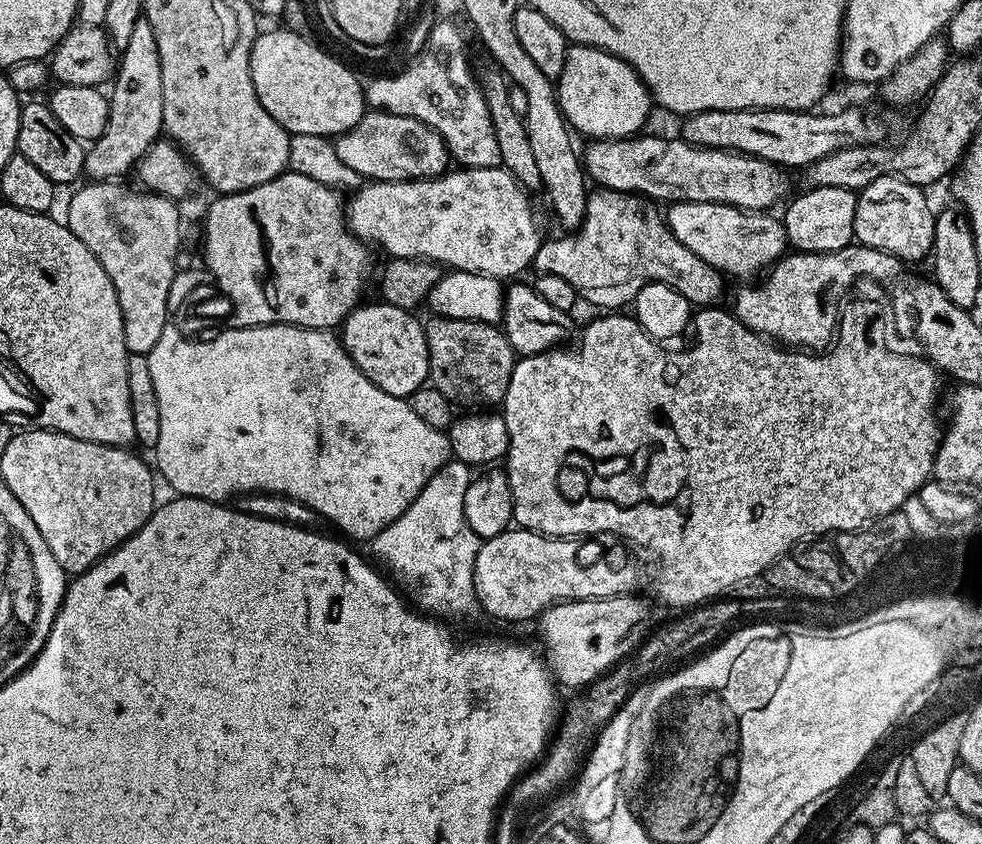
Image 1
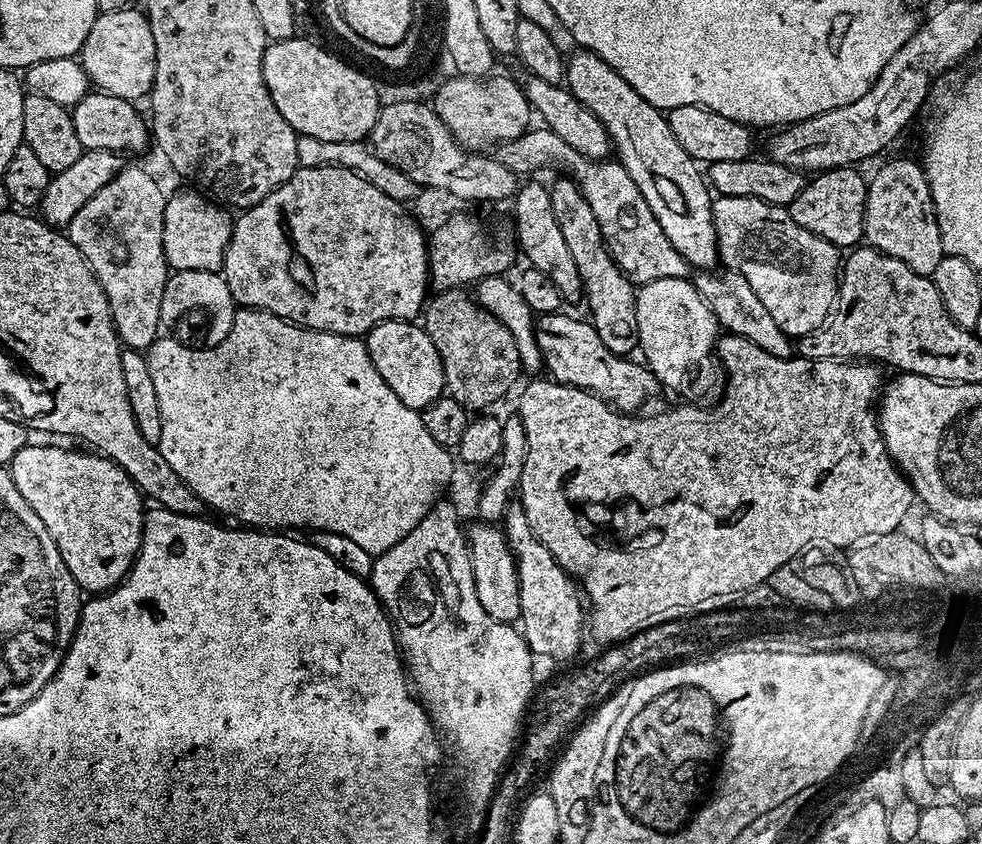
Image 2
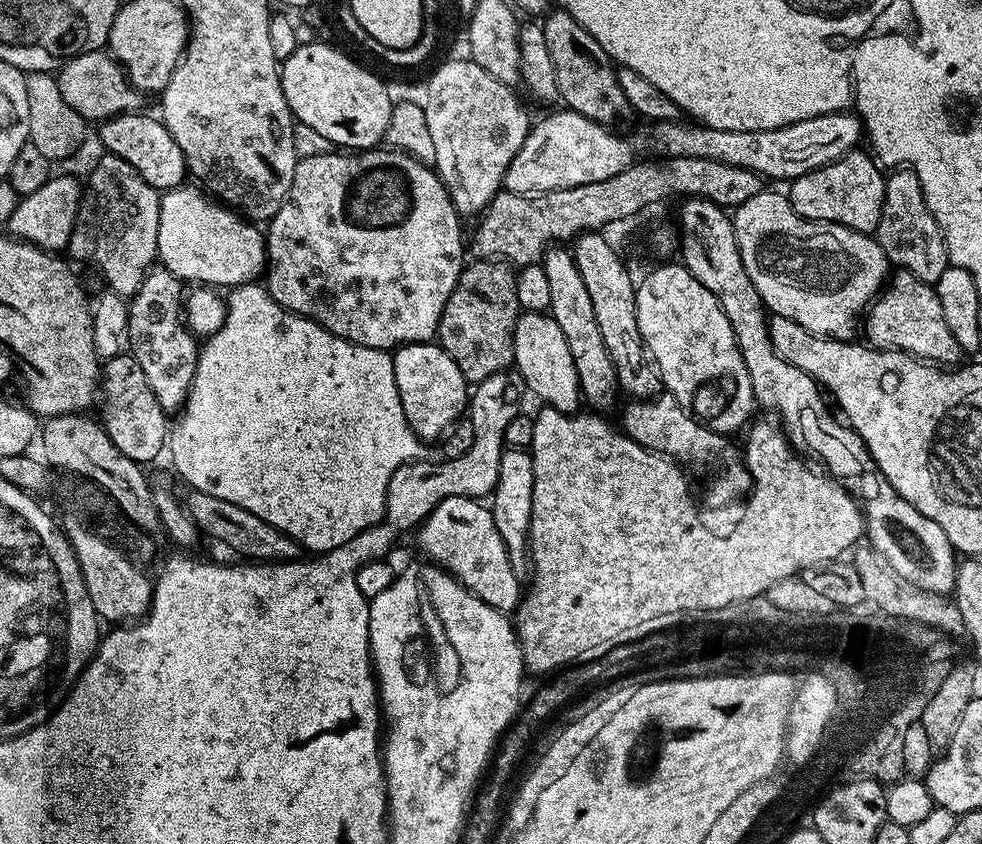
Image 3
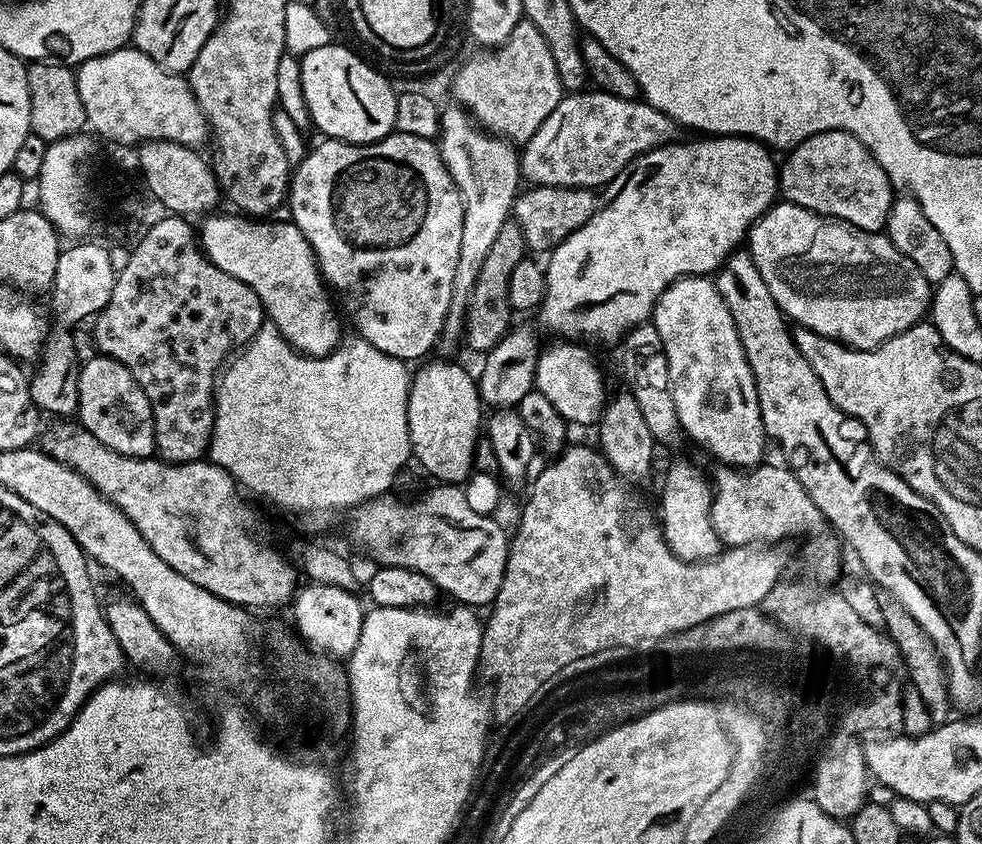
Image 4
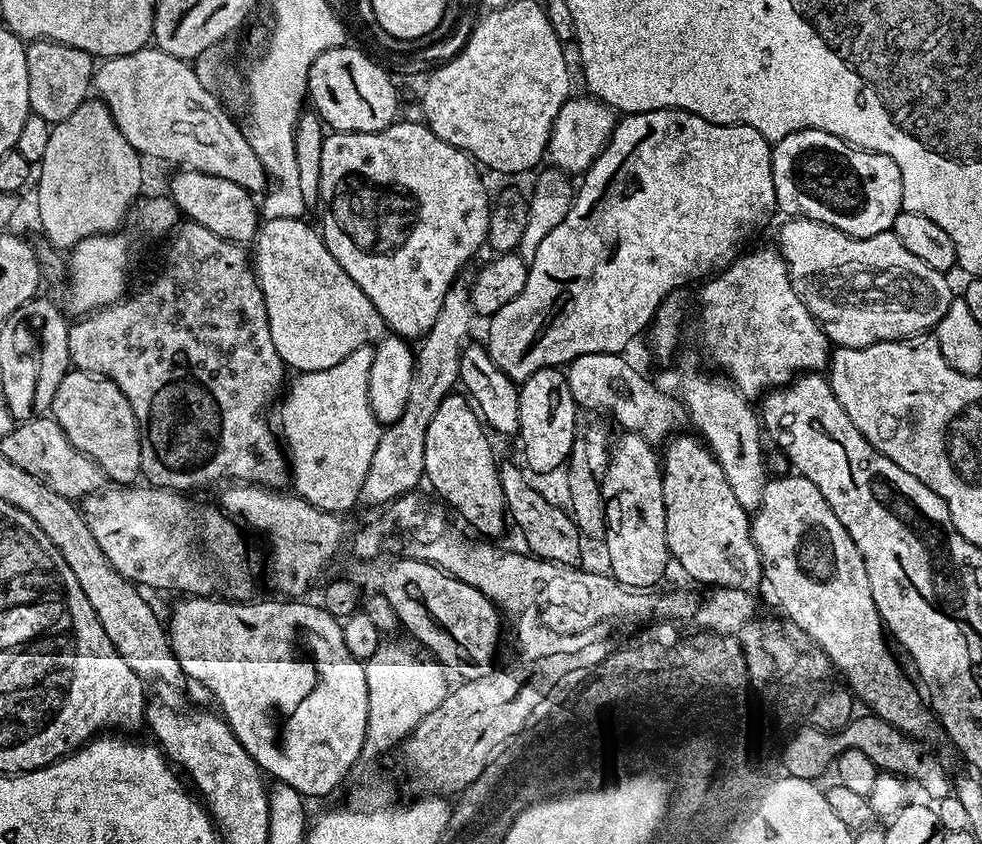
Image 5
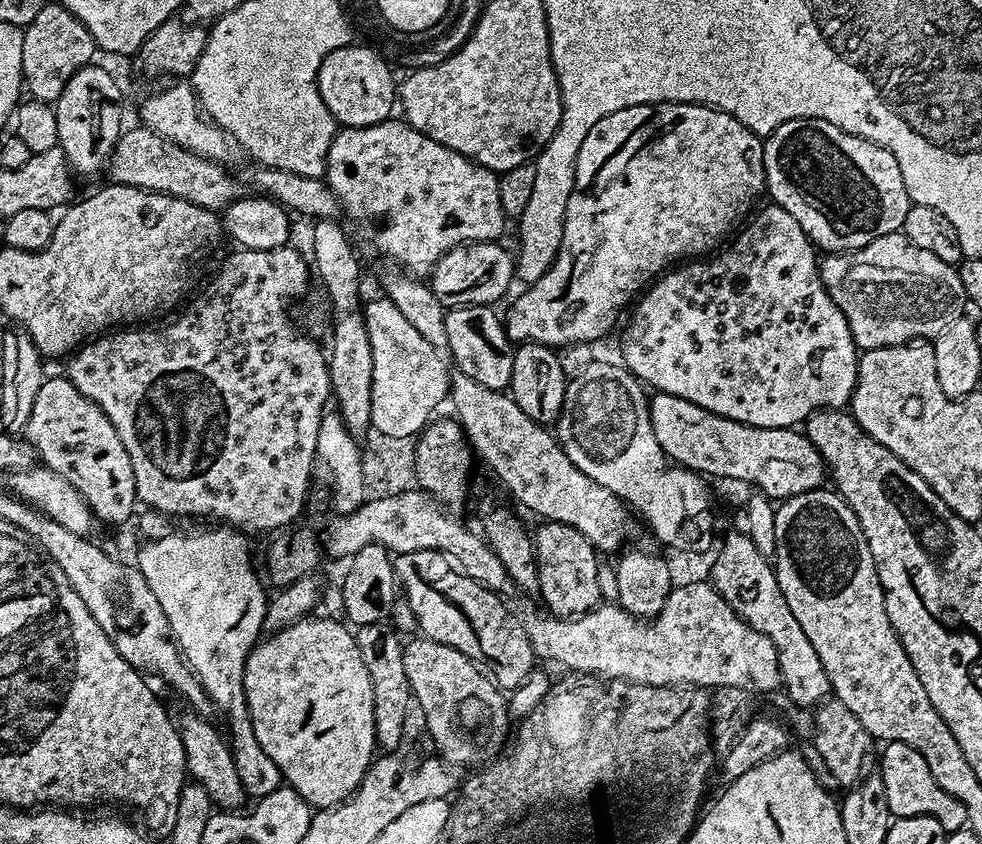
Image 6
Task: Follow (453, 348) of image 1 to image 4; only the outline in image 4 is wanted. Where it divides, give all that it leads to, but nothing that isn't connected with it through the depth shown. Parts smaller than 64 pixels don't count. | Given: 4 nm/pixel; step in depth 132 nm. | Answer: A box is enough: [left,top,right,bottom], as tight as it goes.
[462,218,529,354]

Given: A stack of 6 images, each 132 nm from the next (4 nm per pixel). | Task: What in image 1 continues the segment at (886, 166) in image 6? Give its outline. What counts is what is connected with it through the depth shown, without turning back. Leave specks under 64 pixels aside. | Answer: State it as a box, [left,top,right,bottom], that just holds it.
[782,186,857,252]

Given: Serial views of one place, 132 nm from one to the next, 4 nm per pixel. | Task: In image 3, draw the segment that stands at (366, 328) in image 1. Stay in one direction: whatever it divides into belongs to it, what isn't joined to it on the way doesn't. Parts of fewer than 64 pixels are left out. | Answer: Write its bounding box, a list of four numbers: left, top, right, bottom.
[392,342,470,441]

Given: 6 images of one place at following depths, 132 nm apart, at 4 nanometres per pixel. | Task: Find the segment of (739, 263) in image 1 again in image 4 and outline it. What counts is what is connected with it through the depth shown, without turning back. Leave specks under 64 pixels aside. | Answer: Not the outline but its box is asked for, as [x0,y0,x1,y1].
[746,202,934,352]

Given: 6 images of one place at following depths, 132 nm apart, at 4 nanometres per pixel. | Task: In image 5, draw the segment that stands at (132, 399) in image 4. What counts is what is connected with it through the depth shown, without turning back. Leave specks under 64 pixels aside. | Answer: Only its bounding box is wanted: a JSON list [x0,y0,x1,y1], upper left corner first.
[50,370,141,486]

